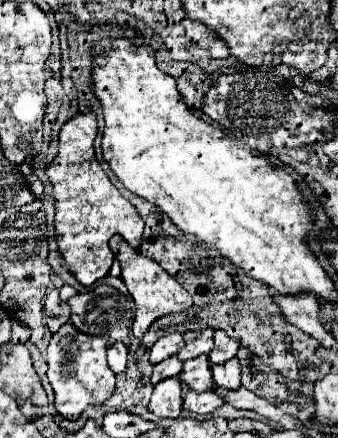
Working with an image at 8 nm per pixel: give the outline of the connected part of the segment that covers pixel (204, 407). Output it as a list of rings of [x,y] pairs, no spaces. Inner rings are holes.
[[[187,390],[183,398],[185,398],[183,408],[187,412],[195,412],[195,414],[209,414],[215,408],[225,404],[225,400],[221,396],[217,396],[213,390],[211,392],[191,392],[191,390]]]

